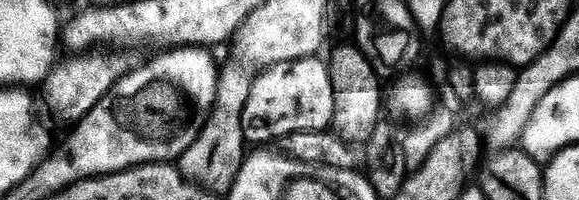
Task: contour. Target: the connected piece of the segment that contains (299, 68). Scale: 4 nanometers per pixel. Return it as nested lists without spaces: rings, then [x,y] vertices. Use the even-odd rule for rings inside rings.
[[[306,58],[271,65],[254,79],[241,115],[241,134],[246,145],[269,146],[267,144],[289,135],[321,134],[330,127],[325,120],[334,121],[329,112],[338,113],[339,96],[337,92],[329,95],[329,88],[334,84],[331,79],[325,79],[330,73],[330,65],[319,59]]]

